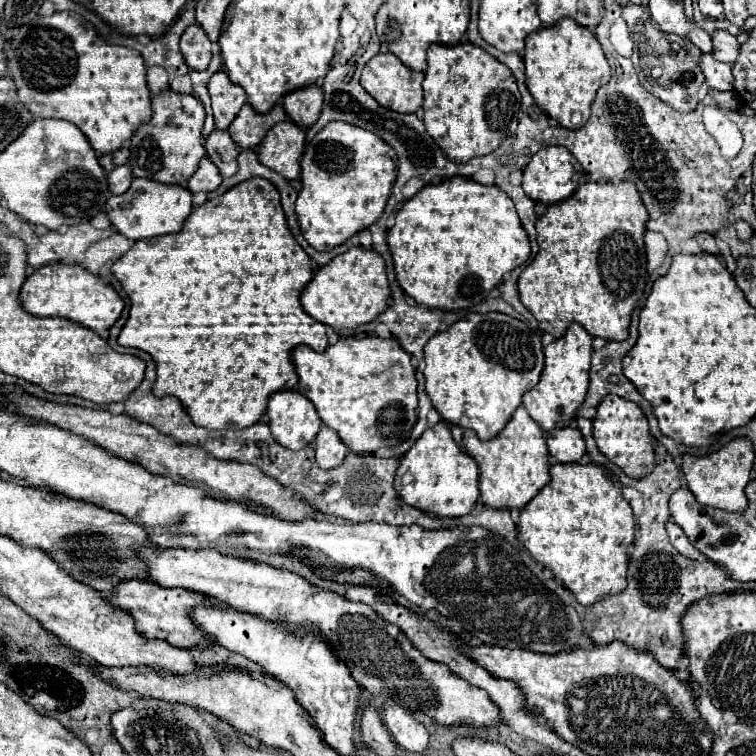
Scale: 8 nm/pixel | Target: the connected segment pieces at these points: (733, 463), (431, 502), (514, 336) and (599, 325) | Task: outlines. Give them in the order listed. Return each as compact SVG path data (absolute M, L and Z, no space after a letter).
M735 438L729 444L725 444L721 450L707 454L707 456L701 456L701 458L683 454L681 470L685 474L689 490L693 492L693 496L699 504L721 508L721 510L743 510L749 504L743 490L749 482L753 460L755 460L755 452L753 452L751 440L749 438Z
M437 422L435 426L427 428L415 440L411 450L399 460L399 468L395 474L395 490L405 504L423 512L441 518L465 516L473 510L479 498L479 468L477 462L455 444L447 424Z
M501 312L469 314L467 318L451 324L445 332L437 332L425 346L425 390L443 420L471 428L481 440L489 440L499 434L507 424L515 408L521 404L521 396L529 392L543 370L543 346L537 332L529 330L521 320Z
M585 182L579 184L571 198L547 206L545 214L535 222L539 252L517 280L521 302L537 318L543 332L561 338L571 322L579 322L591 336L601 336L605 340L621 342L629 336L631 312L647 282L643 244L647 218L641 196L631 182Z

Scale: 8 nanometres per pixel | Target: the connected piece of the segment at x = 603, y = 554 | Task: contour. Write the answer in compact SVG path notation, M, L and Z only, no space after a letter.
M553 464L551 482L521 510L517 524L517 540L527 552L549 568L565 588L571 590L579 604L593 604L603 596L613 596L627 586L627 546L635 536L635 516L629 502L621 496L619 482L611 480L601 464Z

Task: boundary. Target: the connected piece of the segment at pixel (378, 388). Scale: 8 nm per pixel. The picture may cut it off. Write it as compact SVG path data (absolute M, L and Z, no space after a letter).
M347 336L325 352L315 352L309 346L297 346L291 352L291 362L299 376L297 390L307 396L317 408L325 426L335 430L339 438L357 454L373 454L381 446L397 446L403 442L417 422L417 378L411 366L411 356L401 348L397 338L379 336Z

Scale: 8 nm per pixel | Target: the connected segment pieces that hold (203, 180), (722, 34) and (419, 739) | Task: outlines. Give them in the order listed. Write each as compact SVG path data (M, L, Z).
M203 156L203 160L199 162L195 174L187 180L187 188L191 192L211 192L221 184L221 174L215 168L215 164L211 162L209 156Z
M717 30L713 36L713 58L725 64L733 64L739 56L739 42L727 30Z
M389 700L385 704L385 714L383 714L383 720L393 736L393 740L407 748L409 752L423 752L427 748L427 742L429 742L429 734L425 730L425 726L421 722L417 722L413 716L409 716L409 712Z

